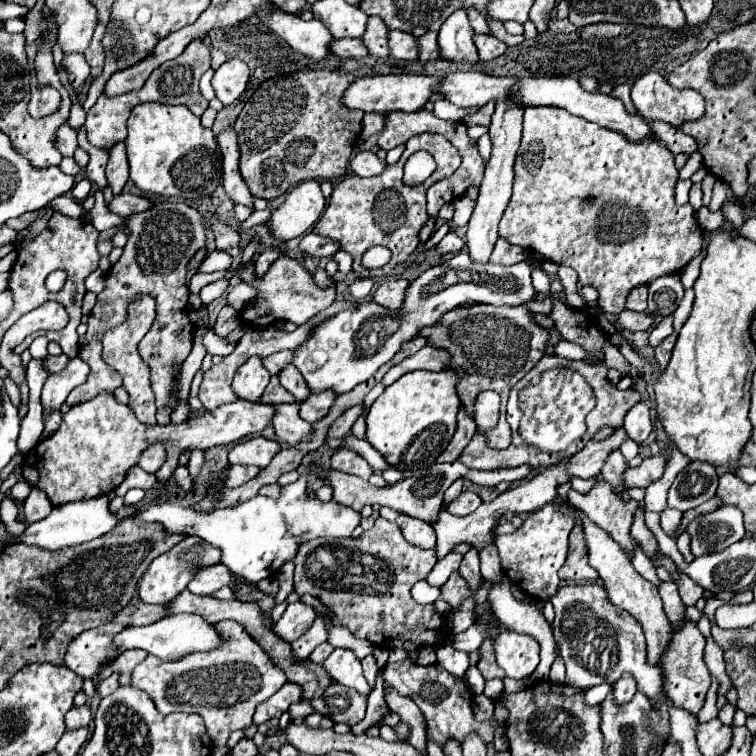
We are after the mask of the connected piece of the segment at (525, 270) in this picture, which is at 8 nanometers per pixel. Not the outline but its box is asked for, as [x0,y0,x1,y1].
[293,251,537,395]

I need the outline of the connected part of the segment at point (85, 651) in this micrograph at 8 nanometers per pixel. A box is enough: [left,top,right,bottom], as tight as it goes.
[65,623,123,679]

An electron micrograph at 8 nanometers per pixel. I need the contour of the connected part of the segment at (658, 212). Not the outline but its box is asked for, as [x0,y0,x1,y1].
[499,105,703,313]

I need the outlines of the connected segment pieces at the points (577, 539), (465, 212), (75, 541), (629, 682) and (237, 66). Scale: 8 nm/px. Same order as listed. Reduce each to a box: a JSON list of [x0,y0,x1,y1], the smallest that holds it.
[[559,519,597,581],[451,197,475,229],[9,495,121,551],[615,673,637,703],[213,59,249,105]]

